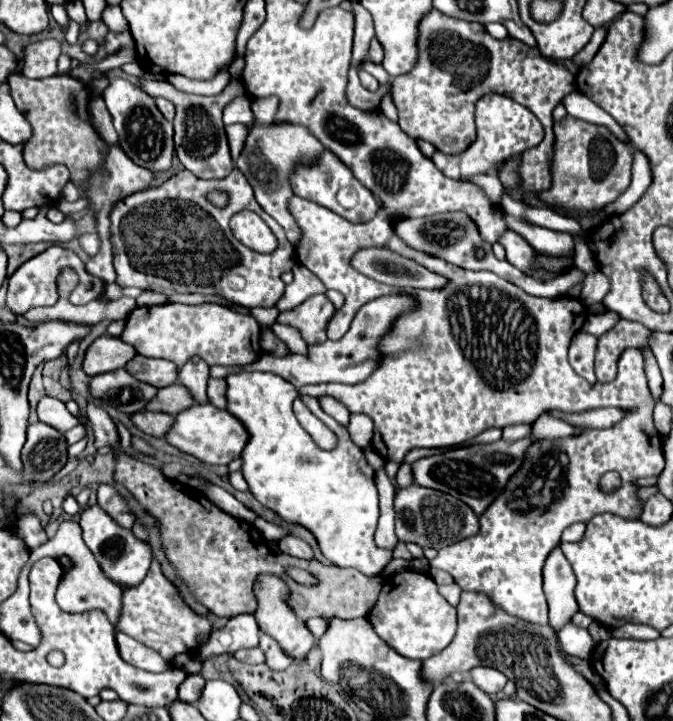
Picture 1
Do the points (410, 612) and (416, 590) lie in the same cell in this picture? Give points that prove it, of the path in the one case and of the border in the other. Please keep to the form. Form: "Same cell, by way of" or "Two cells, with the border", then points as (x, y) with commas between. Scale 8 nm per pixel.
Same cell, by way of (413, 610)

